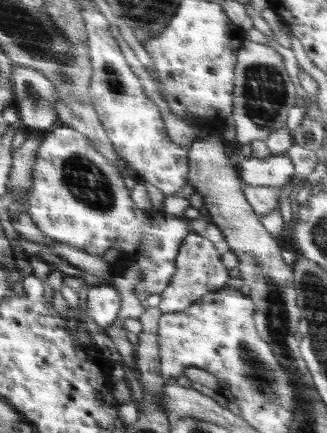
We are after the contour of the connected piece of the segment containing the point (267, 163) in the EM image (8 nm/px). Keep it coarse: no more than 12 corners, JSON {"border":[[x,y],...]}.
{"border":[[286,154],[246,156],[238,163],[251,186],[281,187],[295,165]]}

